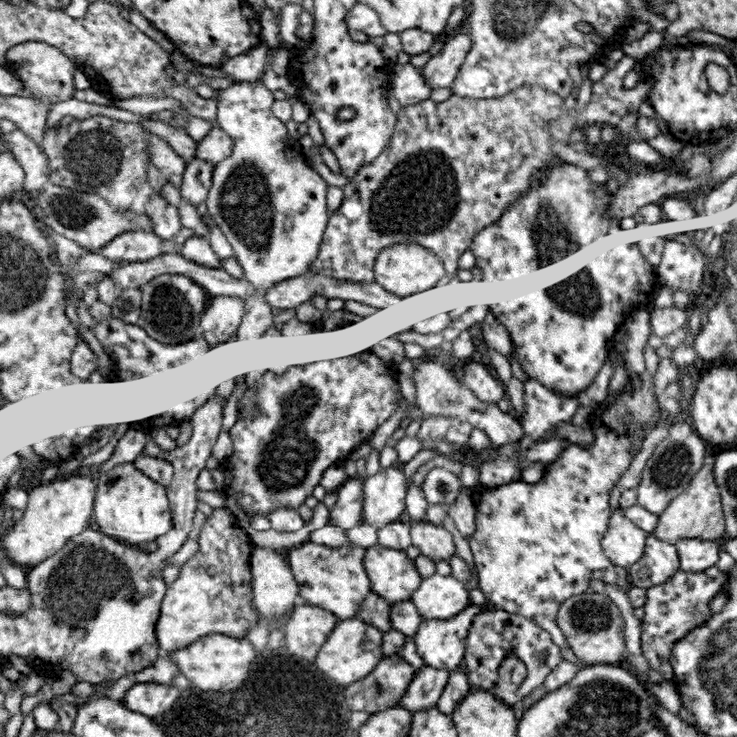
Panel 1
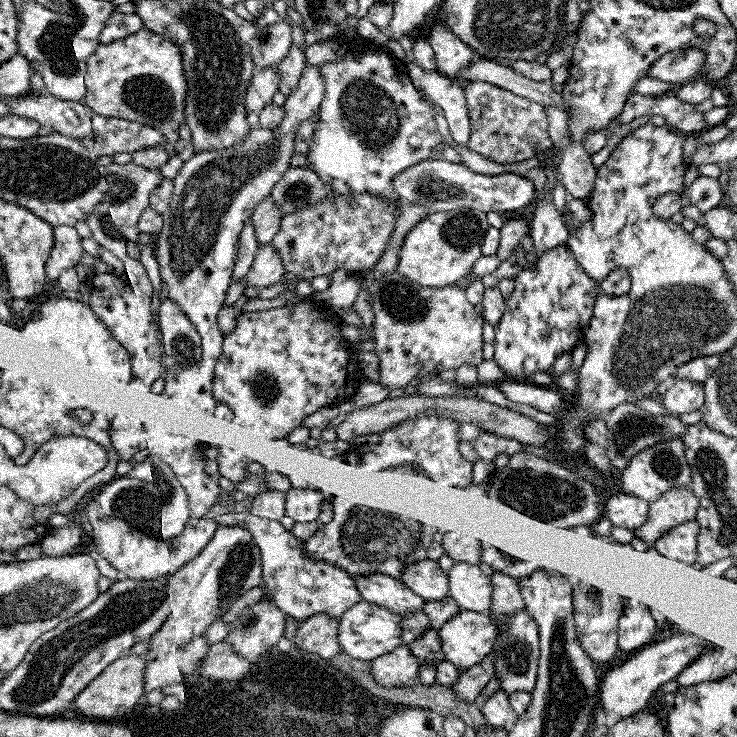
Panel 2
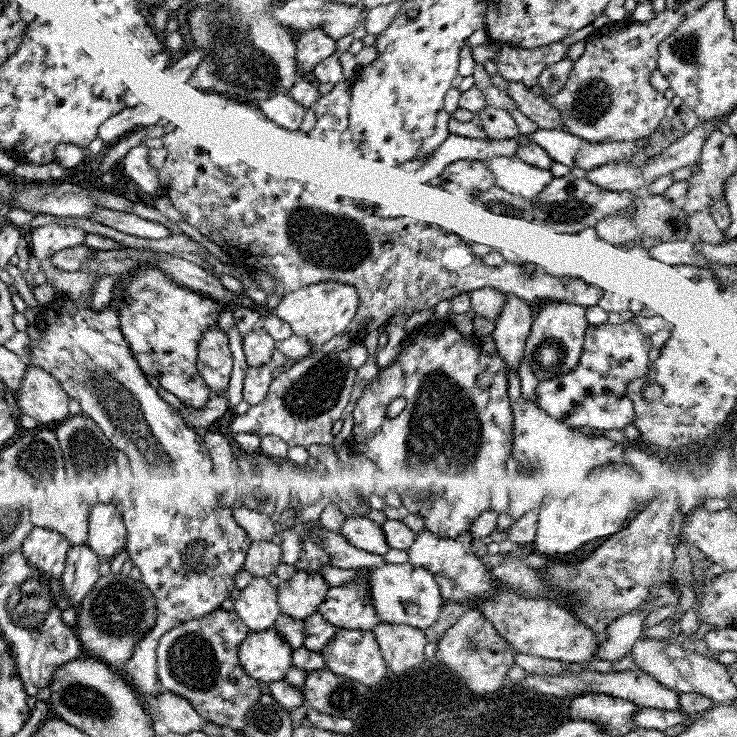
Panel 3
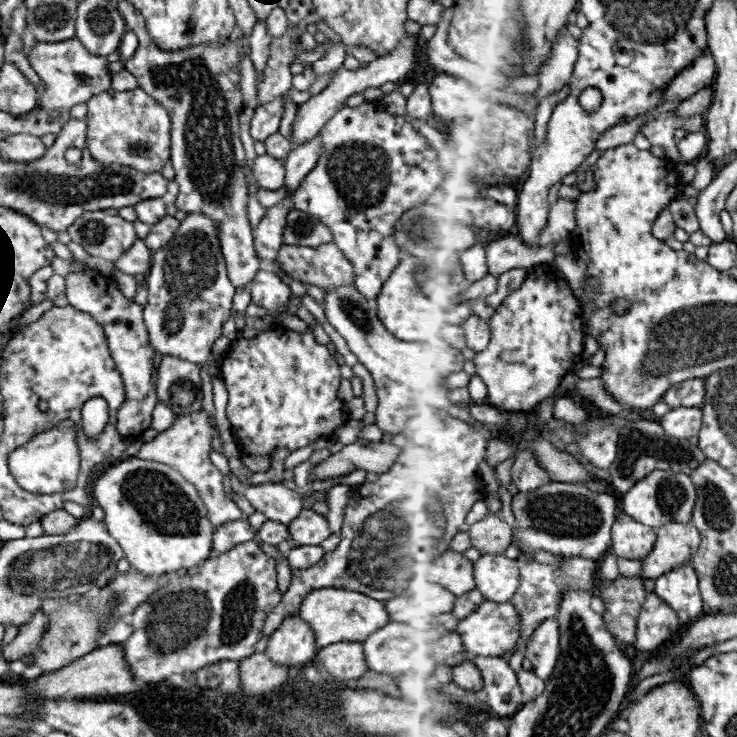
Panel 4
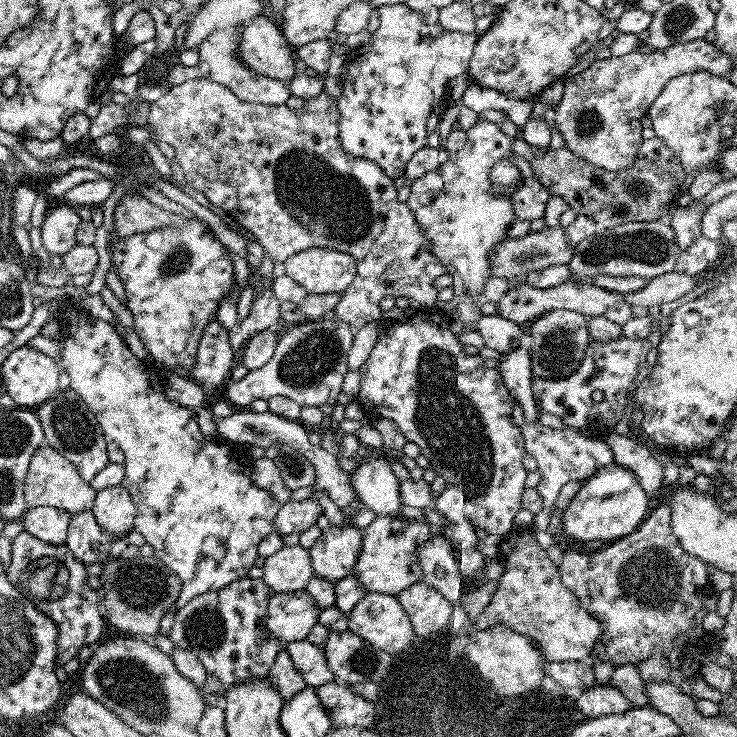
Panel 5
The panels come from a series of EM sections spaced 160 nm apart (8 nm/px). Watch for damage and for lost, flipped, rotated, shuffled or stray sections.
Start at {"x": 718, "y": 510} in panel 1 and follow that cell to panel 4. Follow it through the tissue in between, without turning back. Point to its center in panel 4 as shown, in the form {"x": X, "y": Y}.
{"x": 676, "y": 545}

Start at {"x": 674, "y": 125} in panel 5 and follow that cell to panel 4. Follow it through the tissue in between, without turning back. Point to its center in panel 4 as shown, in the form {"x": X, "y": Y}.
{"x": 72, "y": 74}

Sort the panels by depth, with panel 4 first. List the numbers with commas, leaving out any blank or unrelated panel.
4, 2, 3, 5, 1

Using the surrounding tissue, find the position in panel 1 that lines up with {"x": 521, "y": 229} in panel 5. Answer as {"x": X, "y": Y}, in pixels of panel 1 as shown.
{"x": 209, "y": 196}

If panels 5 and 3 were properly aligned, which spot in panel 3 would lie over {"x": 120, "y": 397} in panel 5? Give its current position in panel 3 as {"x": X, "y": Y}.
{"x": 131, "y": 415}

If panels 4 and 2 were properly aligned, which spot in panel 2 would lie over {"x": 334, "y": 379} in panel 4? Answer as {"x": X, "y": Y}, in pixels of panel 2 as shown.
{"x": 339, "y": 344}

